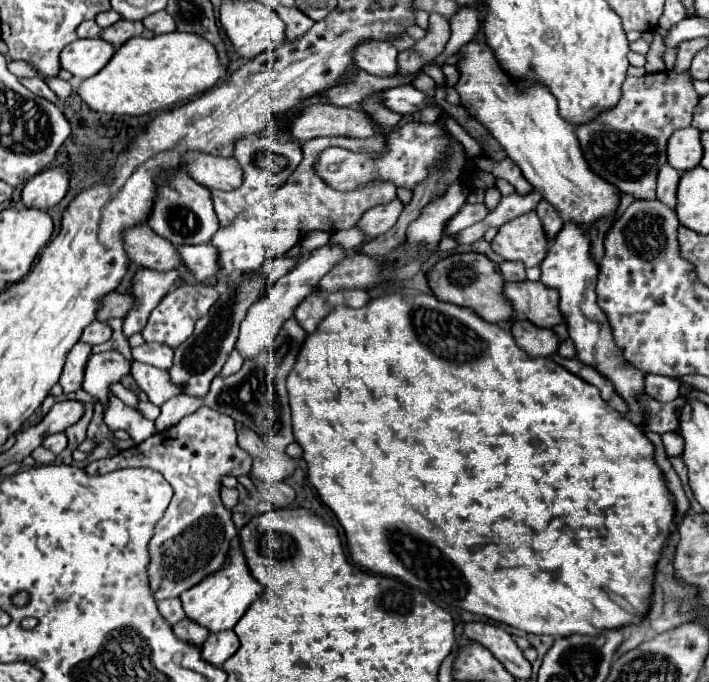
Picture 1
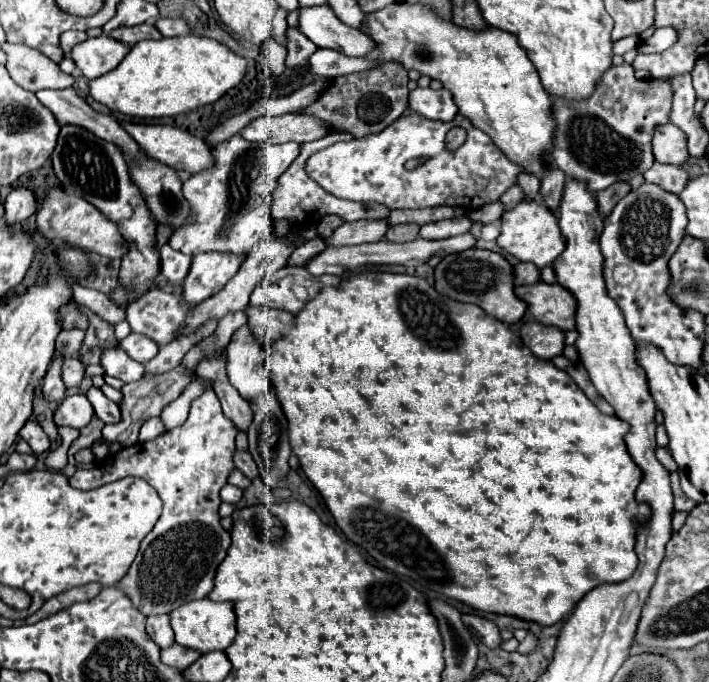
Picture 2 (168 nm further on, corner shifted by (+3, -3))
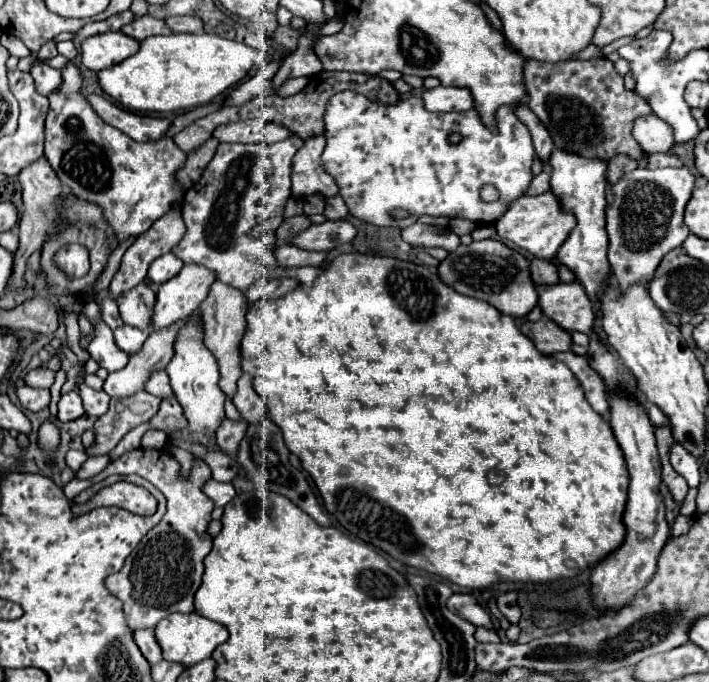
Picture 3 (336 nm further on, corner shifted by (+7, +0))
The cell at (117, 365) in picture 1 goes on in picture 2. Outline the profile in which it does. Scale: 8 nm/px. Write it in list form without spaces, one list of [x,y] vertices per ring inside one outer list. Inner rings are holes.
[[[66,358],[62,364],[62,382],[72,388],[72,386],[80,386],[84,378],[84,364],[78,358]]]

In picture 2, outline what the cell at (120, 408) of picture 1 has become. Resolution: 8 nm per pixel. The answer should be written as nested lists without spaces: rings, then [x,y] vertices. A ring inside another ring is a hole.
[[[92,386],[92,388],[86,392],[86,396],[88,396],[90,404],[94,406],[96,416],[98,416],[102,422],[106,422],[106,424],[114,424],[114,422],[118,422],[118,420],[120,420],[118,404],[116,404],[116,402],[112,402],[112,400],[108,400],[108,398],[102,394],[102,390],[100,390],[100,388]]]

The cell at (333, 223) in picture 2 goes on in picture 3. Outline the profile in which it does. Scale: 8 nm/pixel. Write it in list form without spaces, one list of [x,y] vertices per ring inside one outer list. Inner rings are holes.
[[[334,197],[334,201],[326,201],[324,215],[326,215],[326,219],[346,219],[348,207],[344,205],[342,197]]]

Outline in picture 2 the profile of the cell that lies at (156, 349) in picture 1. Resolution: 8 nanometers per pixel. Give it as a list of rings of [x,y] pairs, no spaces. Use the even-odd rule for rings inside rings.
[[[134,332],[120,342],[120,348],[136,362],[148,362],[158,354],[158,344],[154,344],[154,340],[146,336],[138,336]]]

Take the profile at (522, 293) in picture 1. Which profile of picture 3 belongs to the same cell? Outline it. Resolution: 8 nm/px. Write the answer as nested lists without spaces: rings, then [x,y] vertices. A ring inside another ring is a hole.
[[[576,281],[556,285],[536,285],[536,291],[538,291],[538,305],[548,319],[558,323],[566,331],[580,331],[592,335],[596,317],[582,285],[578,285]]]

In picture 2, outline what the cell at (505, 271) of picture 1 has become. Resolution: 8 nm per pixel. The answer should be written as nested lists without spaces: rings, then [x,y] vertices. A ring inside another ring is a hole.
[[[520,262],[520,264],[514,266],[514,272],[516,272],[514,282],[518,286],[520,284],[536,284],[536,282],[540,282],[540,268],[536,268],[536,264]]]

